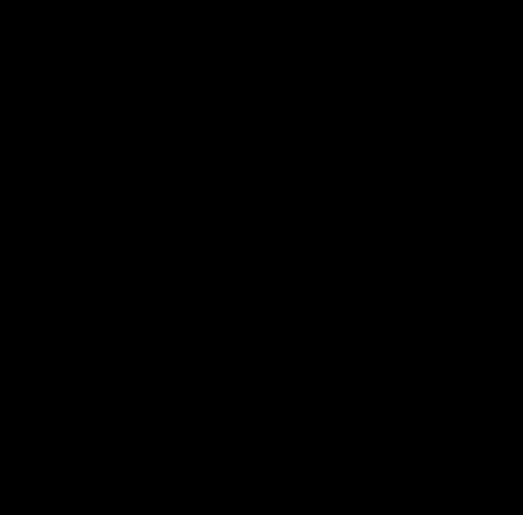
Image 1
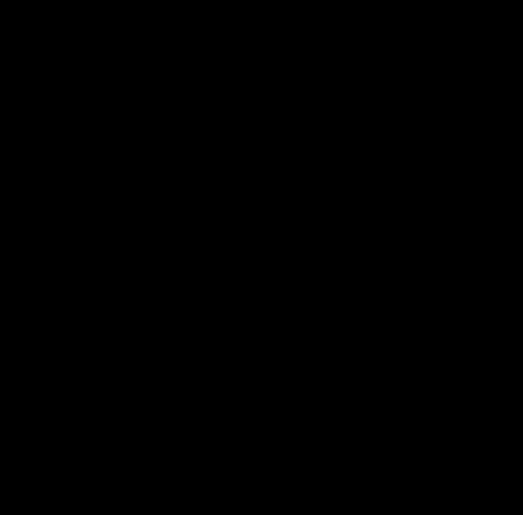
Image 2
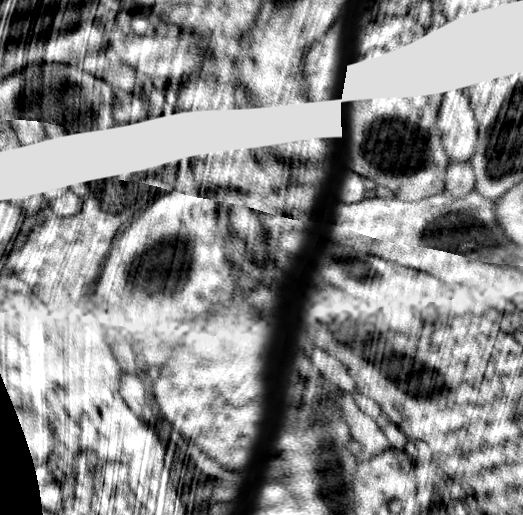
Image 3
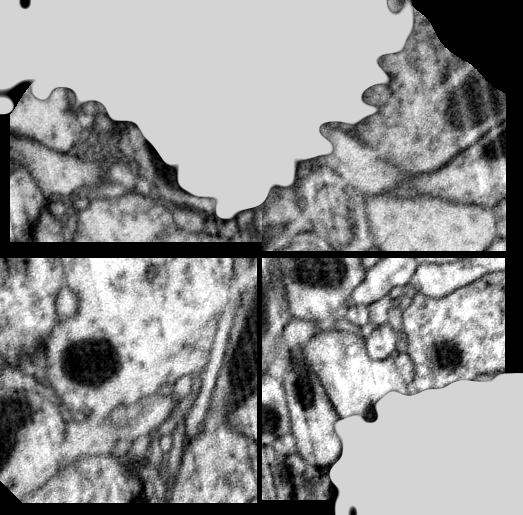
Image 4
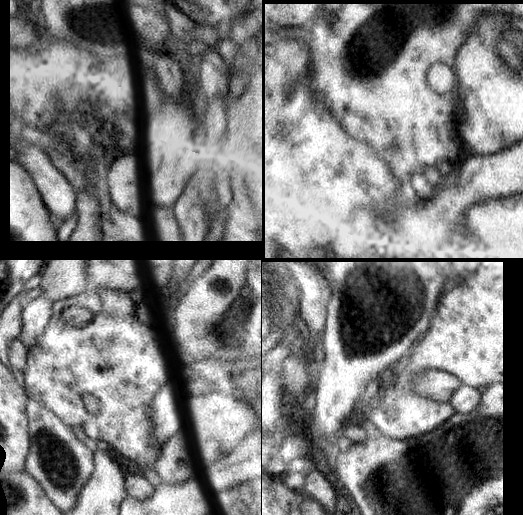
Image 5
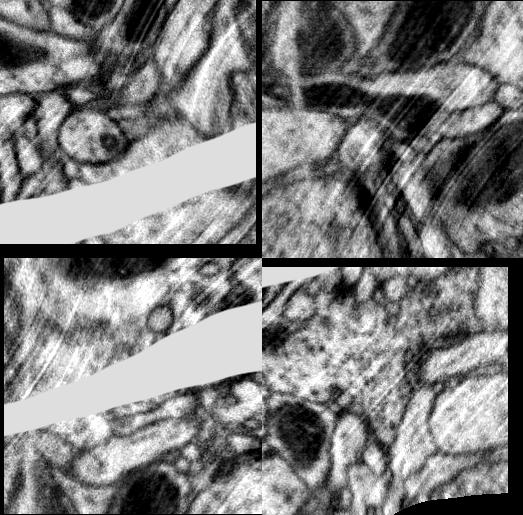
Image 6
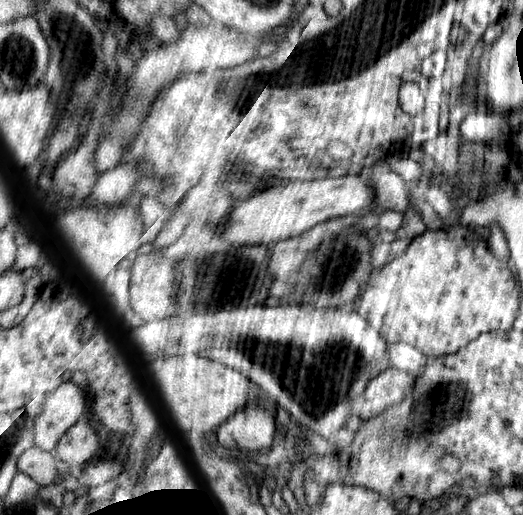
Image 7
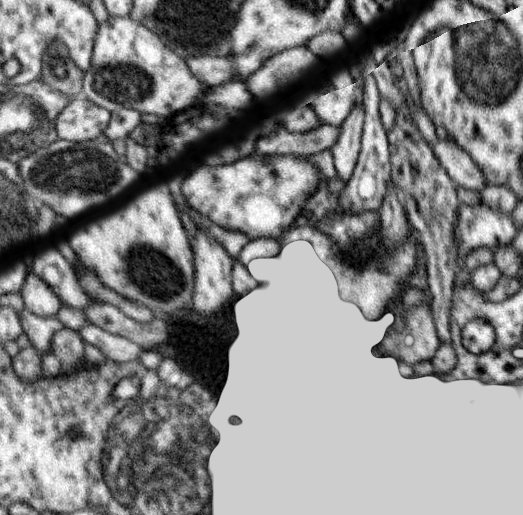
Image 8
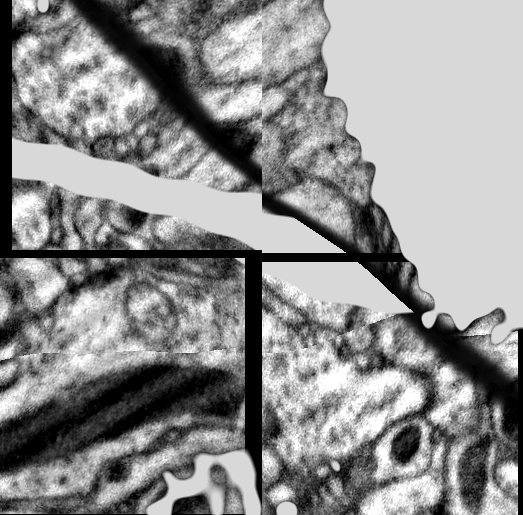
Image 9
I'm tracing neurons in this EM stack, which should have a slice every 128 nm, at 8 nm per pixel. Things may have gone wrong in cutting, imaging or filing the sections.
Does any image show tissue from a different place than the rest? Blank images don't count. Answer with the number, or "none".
8

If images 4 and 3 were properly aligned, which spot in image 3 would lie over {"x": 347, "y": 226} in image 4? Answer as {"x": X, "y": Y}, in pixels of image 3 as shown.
{"x": 286, "y": 152}

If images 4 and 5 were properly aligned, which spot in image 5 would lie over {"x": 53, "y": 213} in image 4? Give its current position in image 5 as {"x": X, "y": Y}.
{"x": 433, "y": 150}

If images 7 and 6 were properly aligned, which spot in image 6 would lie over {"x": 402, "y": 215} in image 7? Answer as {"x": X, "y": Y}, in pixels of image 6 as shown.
{"x": 195, "y": 455}

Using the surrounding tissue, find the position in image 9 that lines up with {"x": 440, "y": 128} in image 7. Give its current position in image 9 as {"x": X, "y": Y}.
{"x": 35, "y": 288}

